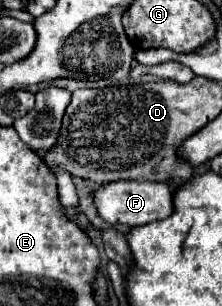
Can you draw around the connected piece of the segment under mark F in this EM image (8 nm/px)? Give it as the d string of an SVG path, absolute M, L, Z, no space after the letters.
M111 182L105 186L97 186L93 192L93 206L97 208L97 214L107 224L127 224L127 226L141 226L149 224L153 220L167 218L173 210L173 190L165 182Z

